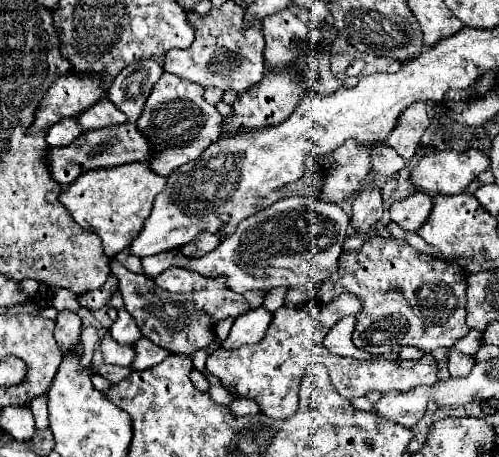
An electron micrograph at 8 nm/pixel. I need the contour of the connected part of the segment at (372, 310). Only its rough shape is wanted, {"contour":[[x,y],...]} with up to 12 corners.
{"contour":[[404,239],[342,251],[316,293],[362,301],[372,357],[468,335],[466,275]]}

